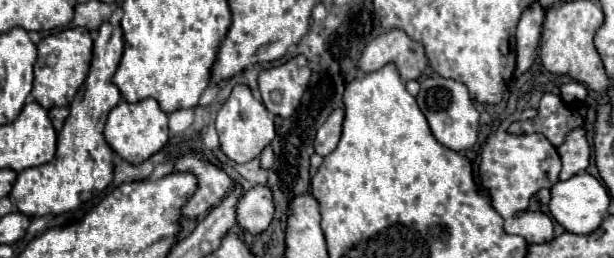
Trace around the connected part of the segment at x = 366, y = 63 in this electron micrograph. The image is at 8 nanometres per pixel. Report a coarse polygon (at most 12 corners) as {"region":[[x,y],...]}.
{"region":[[402,29],[366,45],[358,67],[366,73],[396,63],[402,79],[428,67],[424,45]]}

